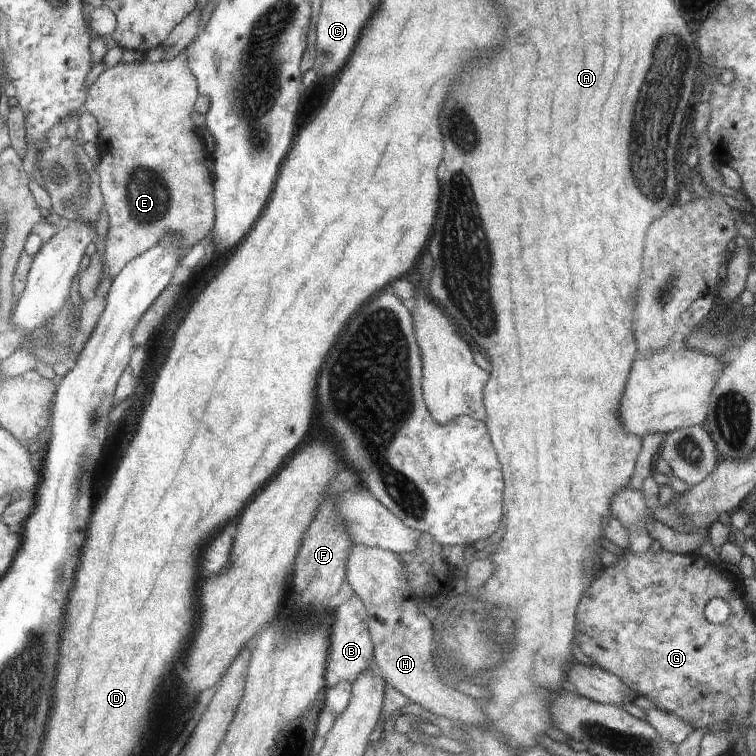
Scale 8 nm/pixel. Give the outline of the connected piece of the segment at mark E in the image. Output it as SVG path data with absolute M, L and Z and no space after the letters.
M195 36L190 44L178 56L173 59L162 59L157 63L146 63L136 61L133 63L118 63L112 68L107 68L102 72L97 80L91 85L90 94L86 98L86 106L88 112L93 114L99 124L99 139L97 140L97 152L99 154L99 164L96 165L95 170L99 176L99 187L103 194L105 202L105 211L109 216L108 235L105 237L106 247L103 255L103 274L106 274L110 280L123 272L123 268L140 254L146 253L154 245L164 241L168 234L175 234L177 245L179 246L180 254L187 254L190 252L194 244L198 244L210 230L212 230L212 220L214 220L214 196L212 196L212 180L210 180L210 170L208 164L212 162L212 156L208 154L202 136L196 134L194 124L190 122L190 112L192 106L198 98L198 91L196 90L196 79L194 78L194 71L190 67L189 58L186 52L188 48L194 44Z

